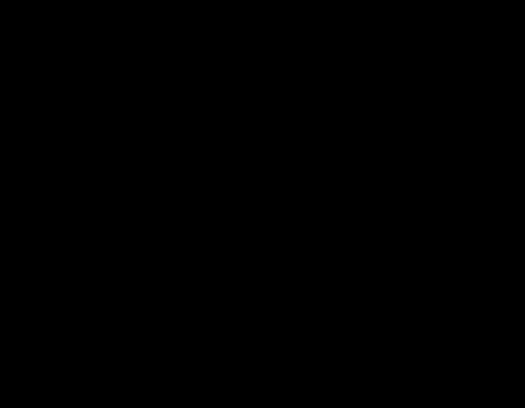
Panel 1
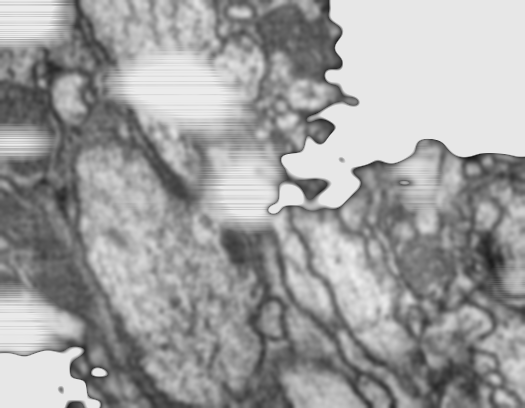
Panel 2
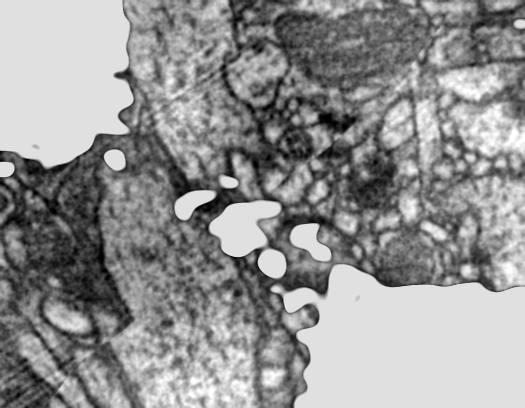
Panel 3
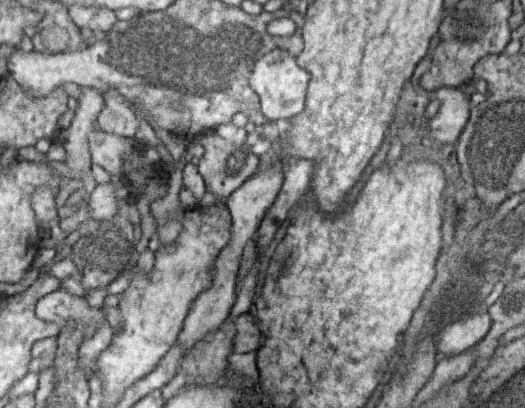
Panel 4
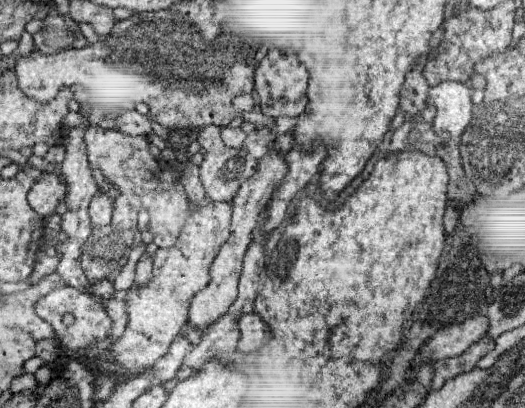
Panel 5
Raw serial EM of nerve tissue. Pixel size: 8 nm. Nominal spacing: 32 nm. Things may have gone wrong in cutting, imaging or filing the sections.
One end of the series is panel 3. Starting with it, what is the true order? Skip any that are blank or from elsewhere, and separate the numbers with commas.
3, 4, 2, 5

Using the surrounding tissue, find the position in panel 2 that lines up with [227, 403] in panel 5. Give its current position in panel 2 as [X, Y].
[292, 389]

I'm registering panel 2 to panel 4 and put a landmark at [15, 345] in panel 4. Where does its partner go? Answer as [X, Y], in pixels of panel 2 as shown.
[514, 359]

